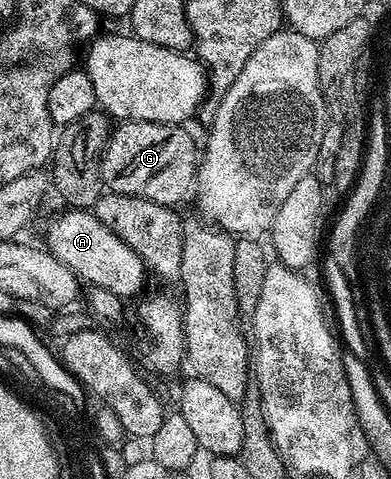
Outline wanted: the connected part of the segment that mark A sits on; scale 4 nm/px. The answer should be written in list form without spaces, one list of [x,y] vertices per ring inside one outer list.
[[[67,208],[64,211],[64,214],[57,215],[47,226],[46,249],[57,256],[61,264],[72,270],[80,283],[107,288],[124,300],[130,300],[134,294],[142,295],[149,271],[141,256],[137,256],[137,252],[133,252],[133,248],[129,248],[121,236],[109,232],[109,228],[105,228],[105,224],[101,224],[101,220],[97,220],[90,209]]]

